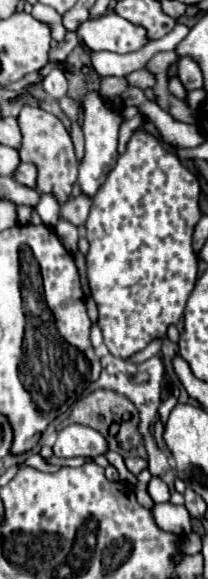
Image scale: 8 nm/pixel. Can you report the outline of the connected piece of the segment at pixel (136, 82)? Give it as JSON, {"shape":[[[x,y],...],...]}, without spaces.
{"shape":[[[146,68],[136,70],[129,74],[126,78],[130,86],[135,86],[143,90],[146,88],[152,88],[156,83],[155,76]]]}

